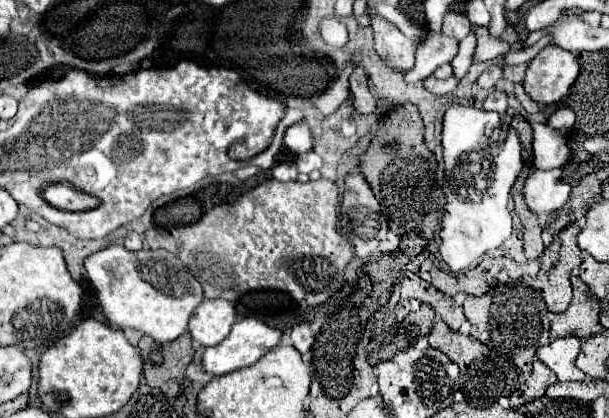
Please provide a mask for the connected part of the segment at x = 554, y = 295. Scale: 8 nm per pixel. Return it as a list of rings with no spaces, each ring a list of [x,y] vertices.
[[[569,225],[567,229],[555,235],[553,243],[545,249],[541,257],[541,271],[535,277],[535,285],[531,289],[539,289],[543,293],[543,305],[549,309],[551,315],[557,311],[565,311],[571,303],[571,271],[579,267],[579,225]]]

